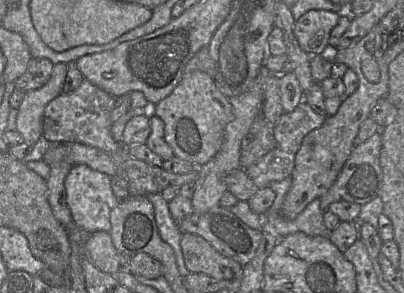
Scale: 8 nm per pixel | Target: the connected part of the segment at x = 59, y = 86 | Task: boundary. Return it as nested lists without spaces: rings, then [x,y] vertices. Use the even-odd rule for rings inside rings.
[[[66,63],[54,64],[50,78],[38,89],[25,92],[18,107],[17,128],[26,142],[35,144],[43,136],[43,116],[47,104],[63,93]]]

